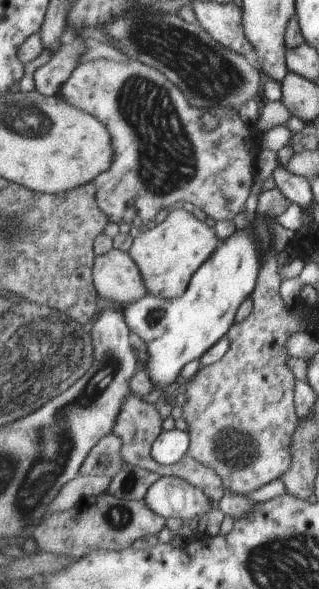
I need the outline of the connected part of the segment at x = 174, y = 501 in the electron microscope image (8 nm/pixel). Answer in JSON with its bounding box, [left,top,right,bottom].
[145,475,216,520]

